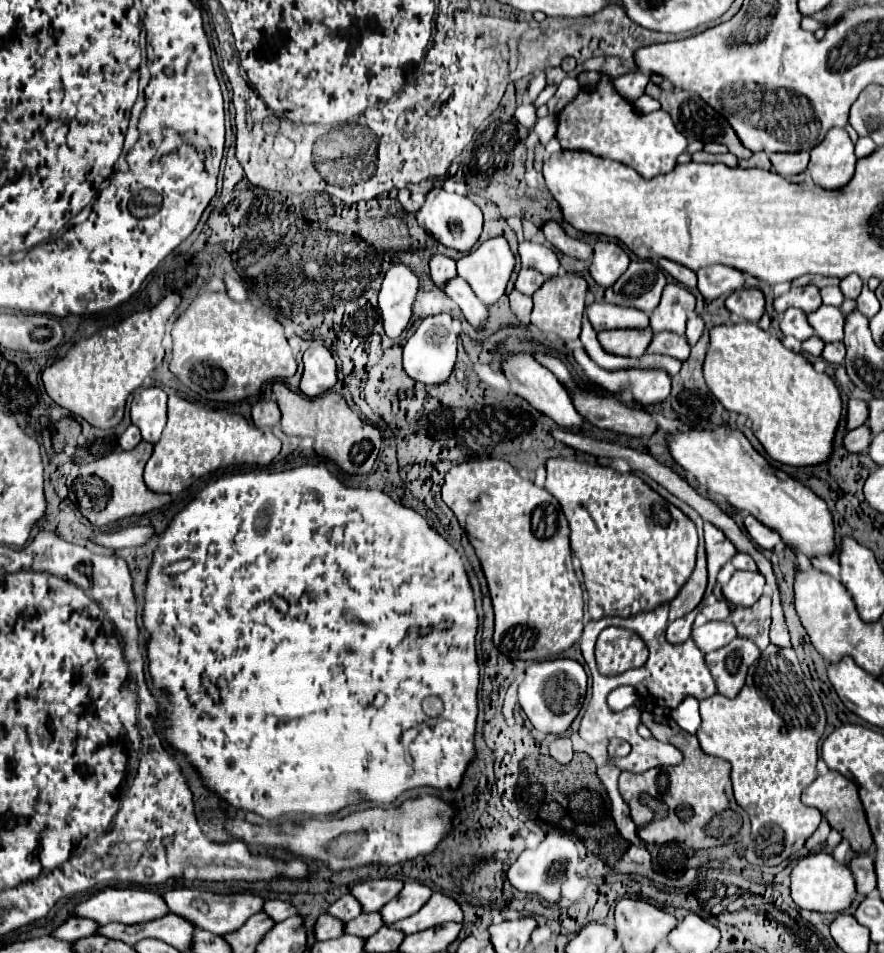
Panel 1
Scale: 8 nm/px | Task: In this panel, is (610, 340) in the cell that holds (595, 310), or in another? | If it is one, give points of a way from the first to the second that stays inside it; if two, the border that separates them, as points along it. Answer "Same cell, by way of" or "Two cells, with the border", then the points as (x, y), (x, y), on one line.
Two cells, with the border (598, 332), (610, 331), (615, 329), (634, 329), (642, 331), (650, 328)

